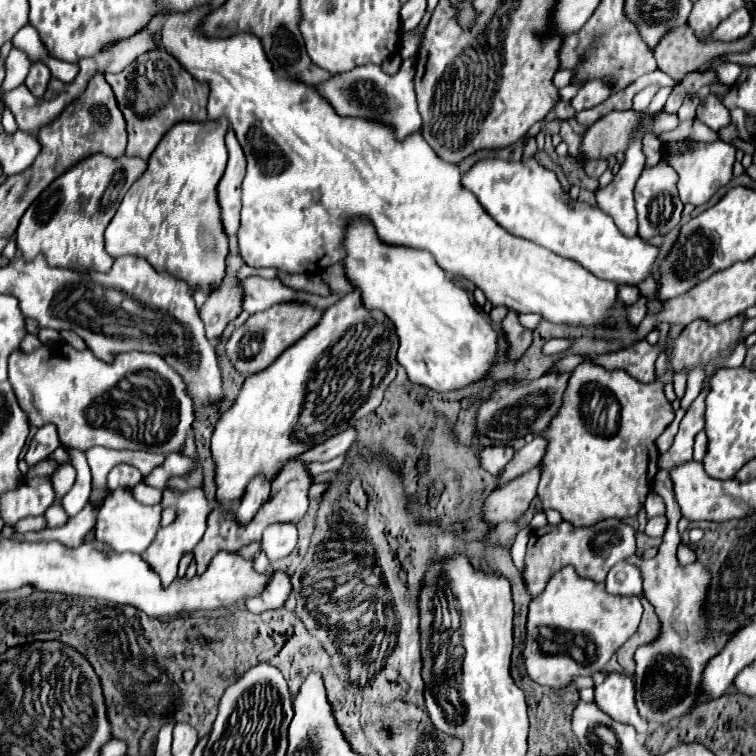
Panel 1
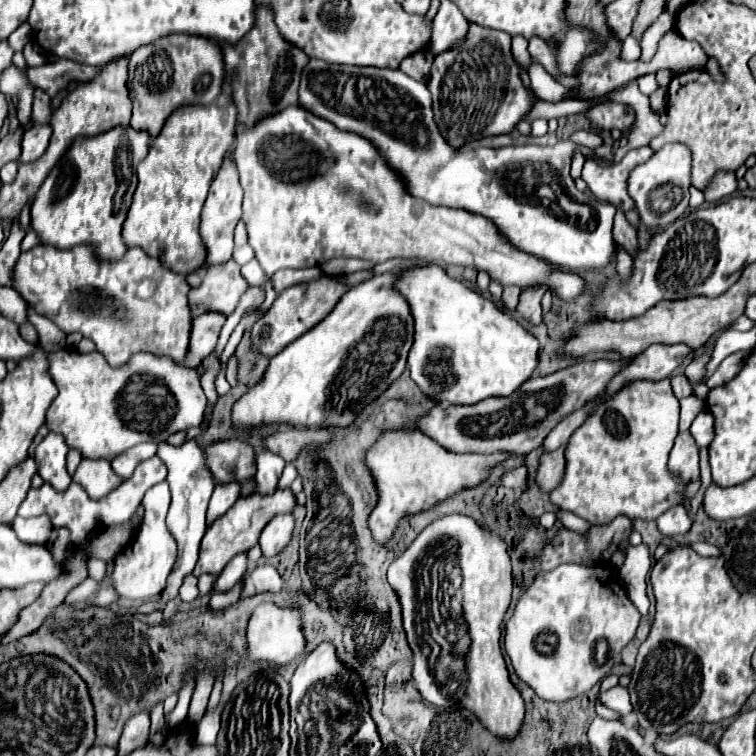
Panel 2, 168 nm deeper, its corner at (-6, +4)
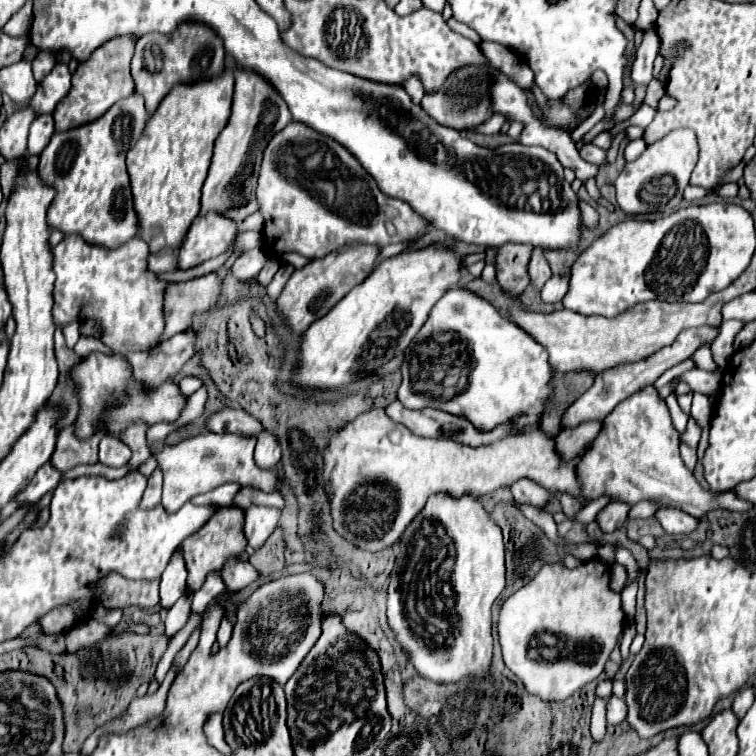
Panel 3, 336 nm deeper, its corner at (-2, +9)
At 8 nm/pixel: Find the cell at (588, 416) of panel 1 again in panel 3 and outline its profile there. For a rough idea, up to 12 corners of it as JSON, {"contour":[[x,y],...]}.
{"contour":[[654,385],[602,421],[580,455],[582,499],[748,511],[706,493]]}

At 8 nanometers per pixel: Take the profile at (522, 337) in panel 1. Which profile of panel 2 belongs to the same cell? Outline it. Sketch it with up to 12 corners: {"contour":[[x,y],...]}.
{"contour":[[524,288],[518,312],[530,324],[542,322],[546,288]]}

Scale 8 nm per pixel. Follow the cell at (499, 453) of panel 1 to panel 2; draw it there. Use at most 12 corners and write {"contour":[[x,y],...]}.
{"contour":[[508,472],[502,484],[528,490],[528,472]]}

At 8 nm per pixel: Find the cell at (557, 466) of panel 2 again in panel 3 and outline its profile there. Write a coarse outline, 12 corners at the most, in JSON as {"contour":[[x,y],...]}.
{"contour":[[602,421],[562,429],[554,439],[562,463],[598,435]]}

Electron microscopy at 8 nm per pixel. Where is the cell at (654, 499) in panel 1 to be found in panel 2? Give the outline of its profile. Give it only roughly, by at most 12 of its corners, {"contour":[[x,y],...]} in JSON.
{"contour":[[628,548],[620,568],[622,586],[642,614],[648,615],[648,548]]}

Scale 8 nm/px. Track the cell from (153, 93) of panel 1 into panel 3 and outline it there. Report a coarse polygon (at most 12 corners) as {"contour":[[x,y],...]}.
{"contour":[[204,25],[144,35],[132,59],[152,117],[174,85],[224,71],[224,45]]}

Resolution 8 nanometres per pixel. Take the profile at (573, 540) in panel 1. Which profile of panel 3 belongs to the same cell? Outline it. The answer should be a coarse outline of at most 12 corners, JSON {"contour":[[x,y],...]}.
{"contour":[[610,501],[596,517],[604,533],[620,529],[630,505]]}

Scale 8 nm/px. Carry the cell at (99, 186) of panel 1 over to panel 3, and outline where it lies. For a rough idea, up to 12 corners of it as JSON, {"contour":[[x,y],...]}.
{"contour":[[140,95],[54,133],[38,177],[48,225],[120,247],[138,233],[126,149]]}

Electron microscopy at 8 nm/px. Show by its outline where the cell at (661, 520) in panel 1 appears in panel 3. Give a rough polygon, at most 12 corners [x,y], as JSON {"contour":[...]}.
{"contour":[[658,509],[656,519],[670,535],[694,531],[696,517],[684,511]]}

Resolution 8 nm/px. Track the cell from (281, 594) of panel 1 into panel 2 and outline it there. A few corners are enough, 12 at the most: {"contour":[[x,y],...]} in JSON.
{"contour":[[256,566],[242,576],[242,598],[280,592],[282,578],[272,566]]}

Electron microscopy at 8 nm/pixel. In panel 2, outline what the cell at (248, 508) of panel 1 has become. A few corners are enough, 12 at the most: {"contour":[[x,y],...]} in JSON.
{"contour":[[264,450],[258,462],[258,494],[272,494],[284,460]]}

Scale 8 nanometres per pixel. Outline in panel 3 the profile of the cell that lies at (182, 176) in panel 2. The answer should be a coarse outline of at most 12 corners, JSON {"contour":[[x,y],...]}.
{"contour":[[232,71],[174,87],[128,151],[138,235],[178,249],[200,213]]}

